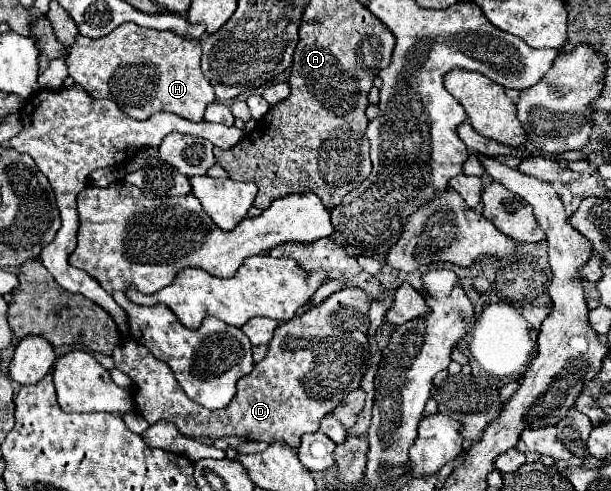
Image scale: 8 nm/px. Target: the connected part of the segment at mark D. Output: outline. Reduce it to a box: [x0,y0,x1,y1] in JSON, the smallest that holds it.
[111,288,369,448]

